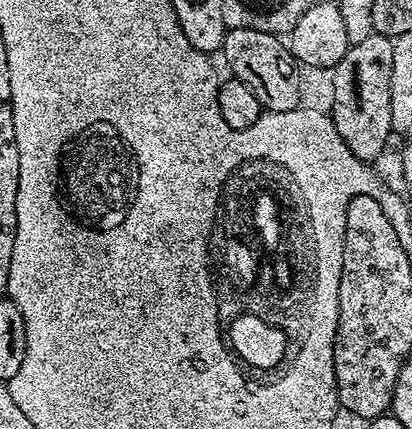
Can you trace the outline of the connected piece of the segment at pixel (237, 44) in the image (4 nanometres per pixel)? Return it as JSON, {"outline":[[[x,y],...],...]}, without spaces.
{"outline":[[[255,25],[236,26],[224,36],[222,55],[228,61],[231,77],[242,80],[254,96],[258,96],[265,111],[290,112],[301,105],[299,94],[298,63],[292,57],[292,51],[284,46],[279,37],[256,29]]]}

